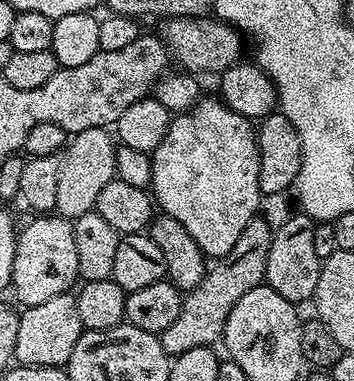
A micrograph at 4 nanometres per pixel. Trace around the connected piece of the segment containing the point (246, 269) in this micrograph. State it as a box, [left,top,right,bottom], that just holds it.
[159,214,273,357]

